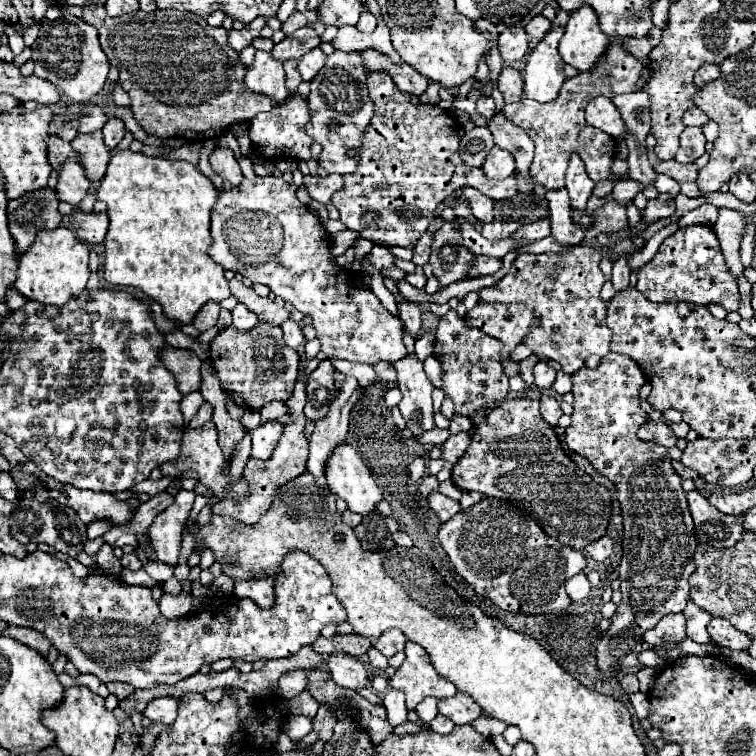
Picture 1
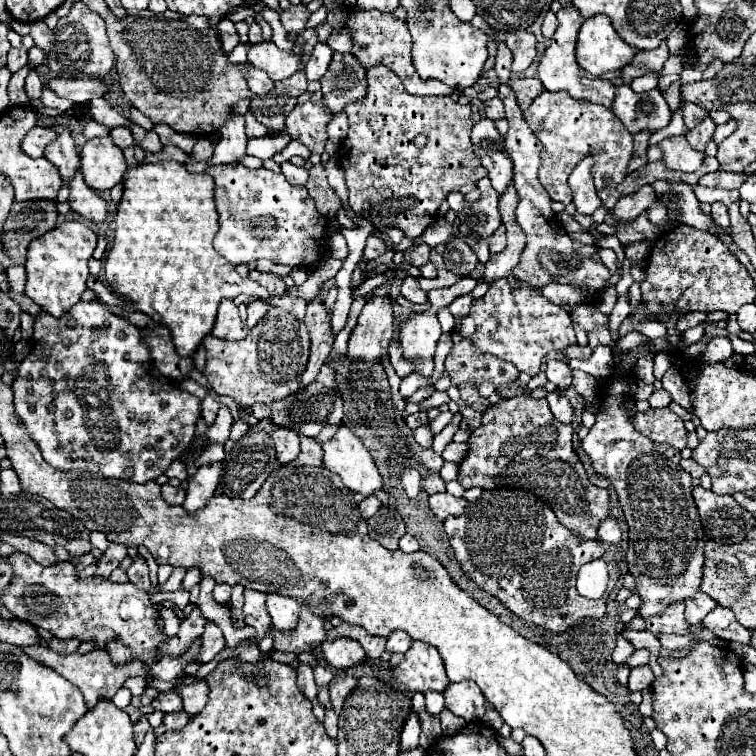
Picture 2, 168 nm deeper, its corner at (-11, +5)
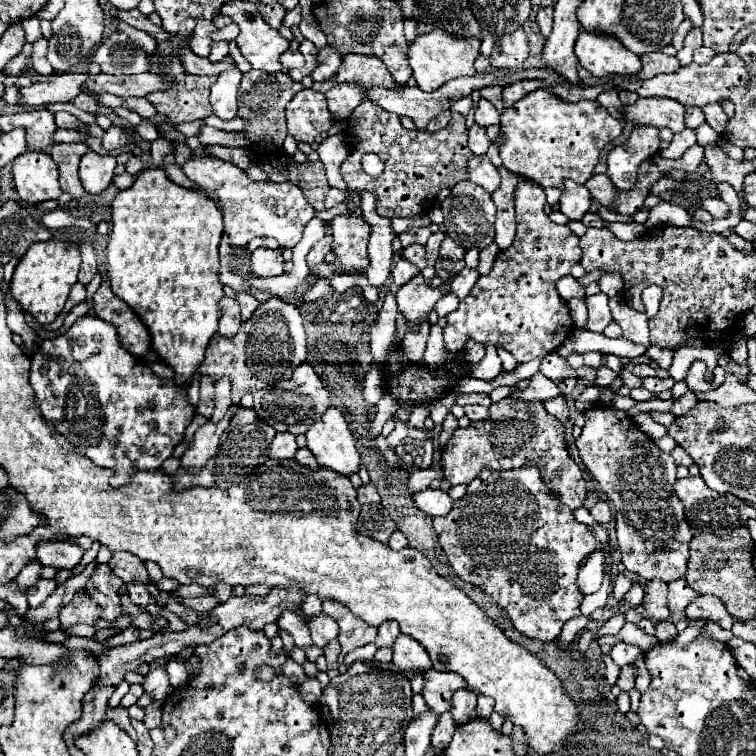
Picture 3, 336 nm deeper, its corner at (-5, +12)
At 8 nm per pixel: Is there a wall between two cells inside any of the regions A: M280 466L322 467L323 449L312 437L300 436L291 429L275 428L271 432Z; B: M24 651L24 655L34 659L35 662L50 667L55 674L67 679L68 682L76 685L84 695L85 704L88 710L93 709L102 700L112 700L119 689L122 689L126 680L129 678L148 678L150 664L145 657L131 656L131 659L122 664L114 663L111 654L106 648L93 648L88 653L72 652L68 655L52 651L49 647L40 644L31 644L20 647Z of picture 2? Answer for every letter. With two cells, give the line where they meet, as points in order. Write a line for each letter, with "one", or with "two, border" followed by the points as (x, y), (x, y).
A: two, border (300, 436), (300, 451), (290, 464)
B: one

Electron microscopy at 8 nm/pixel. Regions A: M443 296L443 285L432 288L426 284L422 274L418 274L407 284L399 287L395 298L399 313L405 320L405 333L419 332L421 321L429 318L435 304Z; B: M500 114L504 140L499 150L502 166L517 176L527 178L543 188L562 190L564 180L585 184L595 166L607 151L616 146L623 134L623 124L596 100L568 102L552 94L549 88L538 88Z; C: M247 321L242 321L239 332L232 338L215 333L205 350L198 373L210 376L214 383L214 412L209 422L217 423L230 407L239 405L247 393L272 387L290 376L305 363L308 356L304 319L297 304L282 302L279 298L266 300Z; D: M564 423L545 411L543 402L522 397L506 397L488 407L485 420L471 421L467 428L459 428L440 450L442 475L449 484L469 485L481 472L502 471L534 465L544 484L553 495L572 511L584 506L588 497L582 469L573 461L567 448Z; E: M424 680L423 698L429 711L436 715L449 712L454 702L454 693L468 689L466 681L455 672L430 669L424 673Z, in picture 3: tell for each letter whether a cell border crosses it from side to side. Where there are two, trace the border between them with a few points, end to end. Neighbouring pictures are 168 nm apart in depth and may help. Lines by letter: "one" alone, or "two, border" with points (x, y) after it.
A: one
B: one
C: two, border (214, 383), (223, 377), (229, 381), (231, 401), (233, 403)
D: one
E: one

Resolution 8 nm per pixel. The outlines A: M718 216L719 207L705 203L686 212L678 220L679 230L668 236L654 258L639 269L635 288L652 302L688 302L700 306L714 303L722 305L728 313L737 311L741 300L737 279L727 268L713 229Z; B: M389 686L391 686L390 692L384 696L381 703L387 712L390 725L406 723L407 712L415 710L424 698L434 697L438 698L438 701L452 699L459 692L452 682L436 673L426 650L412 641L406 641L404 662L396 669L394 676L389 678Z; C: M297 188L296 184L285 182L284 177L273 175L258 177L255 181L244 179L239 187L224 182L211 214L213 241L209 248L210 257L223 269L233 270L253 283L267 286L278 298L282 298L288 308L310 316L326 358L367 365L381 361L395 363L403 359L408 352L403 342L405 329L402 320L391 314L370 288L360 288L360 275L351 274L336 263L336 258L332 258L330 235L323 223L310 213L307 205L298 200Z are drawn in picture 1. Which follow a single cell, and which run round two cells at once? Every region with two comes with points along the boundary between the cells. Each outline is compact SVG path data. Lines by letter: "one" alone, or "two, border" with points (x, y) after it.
A: two, border (712, 227), (710, 225), (694, 223), (679, 228)
B: two, border (391, 688), (395, 687), (403, 693), (404, 703), (408, 710)
C: one

